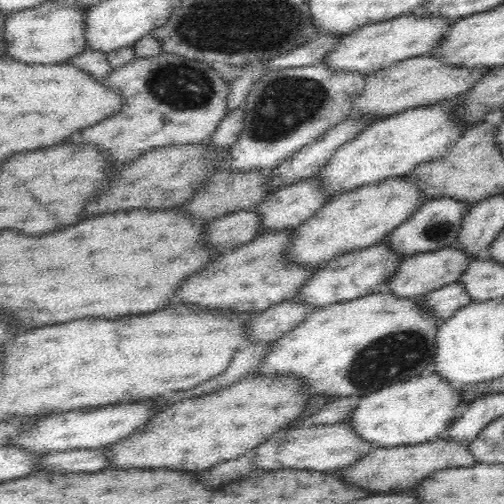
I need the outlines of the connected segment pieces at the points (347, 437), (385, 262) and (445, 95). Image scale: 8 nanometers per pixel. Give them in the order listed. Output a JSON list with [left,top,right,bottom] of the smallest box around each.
[[251,422,375,471],[292,243,406,308],[346,54,491,119]]

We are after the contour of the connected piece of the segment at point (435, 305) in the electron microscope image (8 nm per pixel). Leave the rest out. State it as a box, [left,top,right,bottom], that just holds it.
[420,283,472,321]

